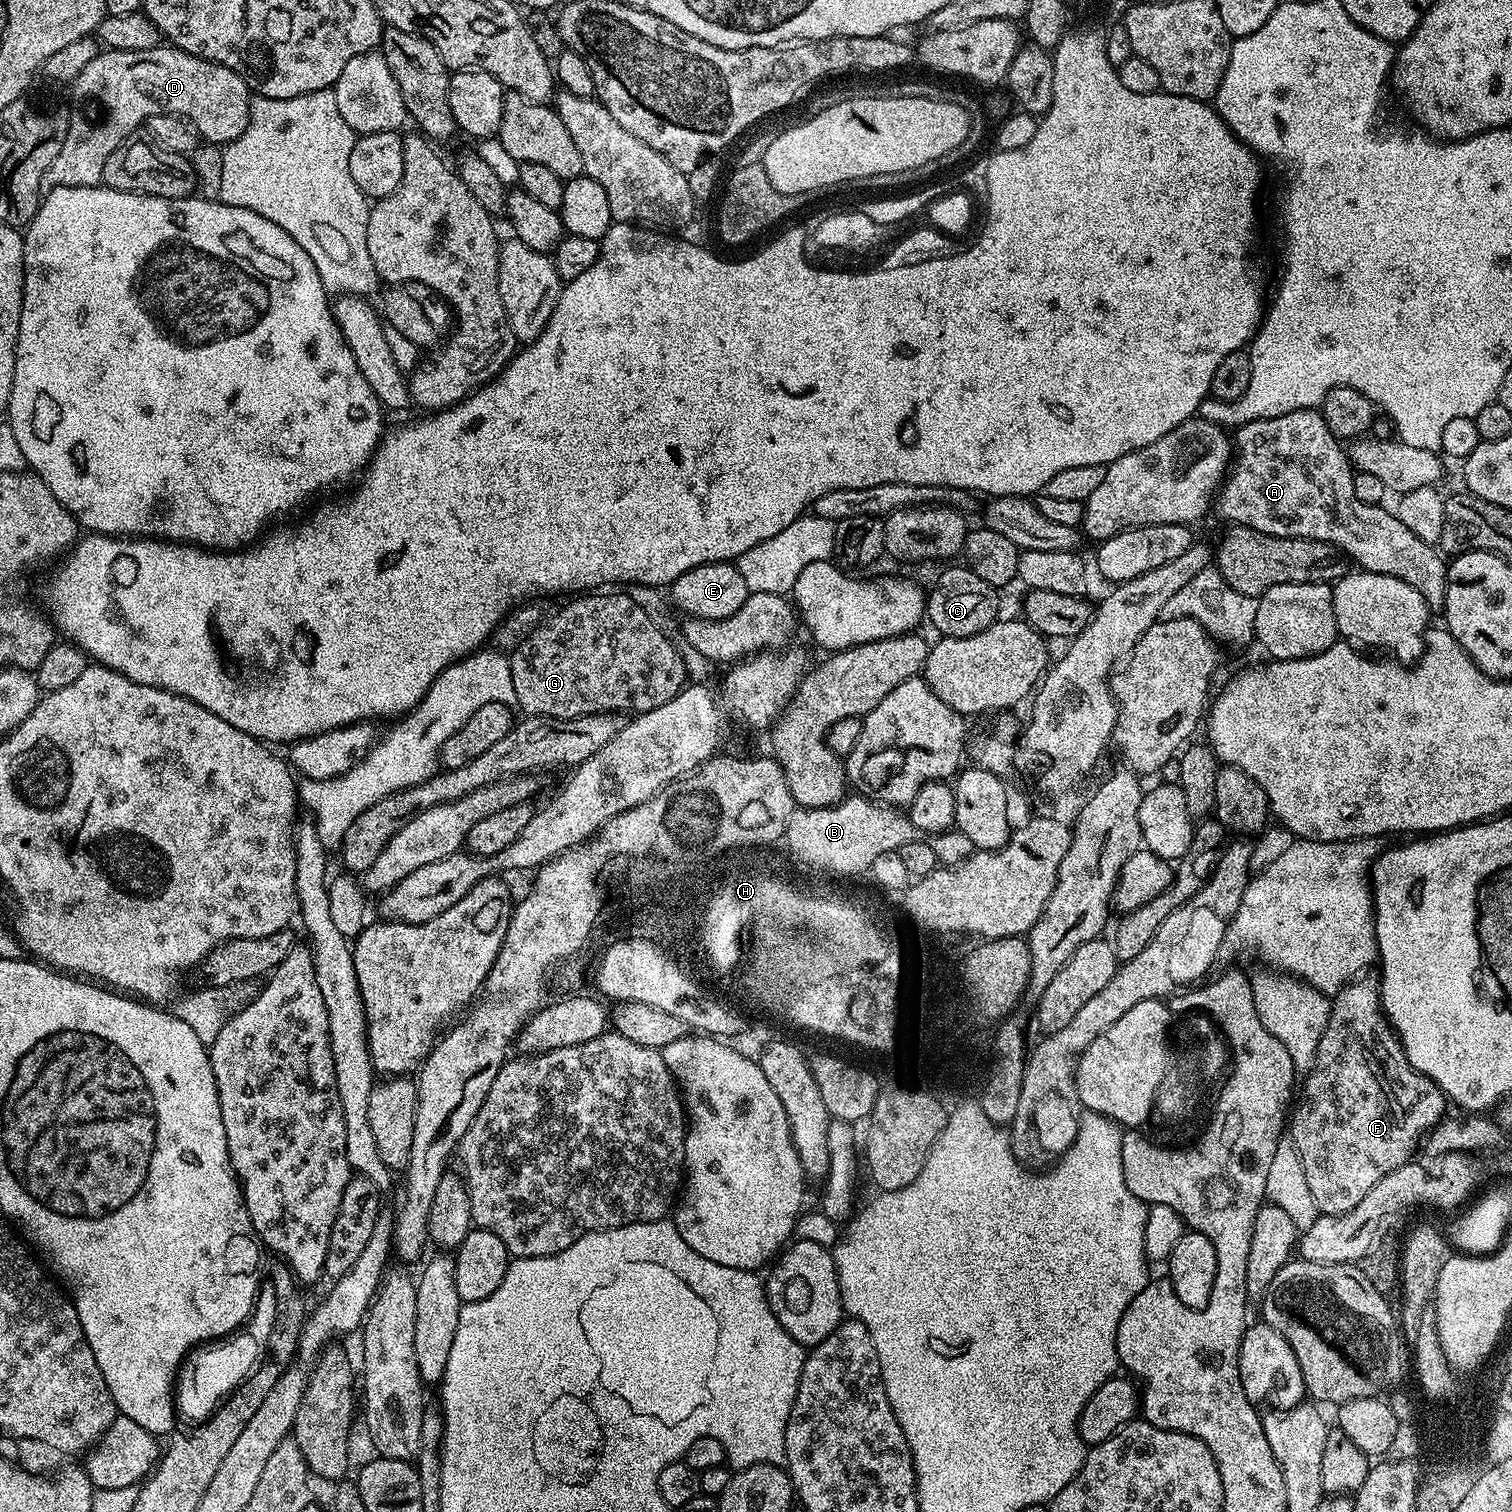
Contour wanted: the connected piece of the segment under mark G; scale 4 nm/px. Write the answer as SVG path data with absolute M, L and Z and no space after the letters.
M604 590L599 594L584 594L574 600L565 608L560 608L548 621L537 623L536 627L511 649L508 665L510 674L514 678L514 692L516 694L516 704L521 708L524 716L549 716L550 718L582 718L583 716L599 716L601 712L611 712L613 714L623 713L623 708L629 708L629 713L639 714L649 712L674 698L680 693L680 689L685 687L689 674L683 664L683 658L678 651L677 645L666 638L657 627L650 622L649 616L628 597L624 590Z

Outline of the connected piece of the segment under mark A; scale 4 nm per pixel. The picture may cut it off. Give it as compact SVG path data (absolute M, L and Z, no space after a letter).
M1303 408L1278 418L1249 420L1235 429L1234 463L1215 497L1214 508L1226 519L1232 520L1228 522L1258 530L1262 534L1330 542L1330 546L1337 548L1345 557L1352 556L1357 569L1398 578L1406 582L1406 586L1414 586L1414 590L1426 598L1429 609L1443 609L1448 589L1448 564L1445 557L1433 545L1417 538L1407 526L1402 526L1395 511L1388 509L1387 512L1387 507L1358 502L1354 494L1353 471L1341 441L1326 426L1323 411Z

